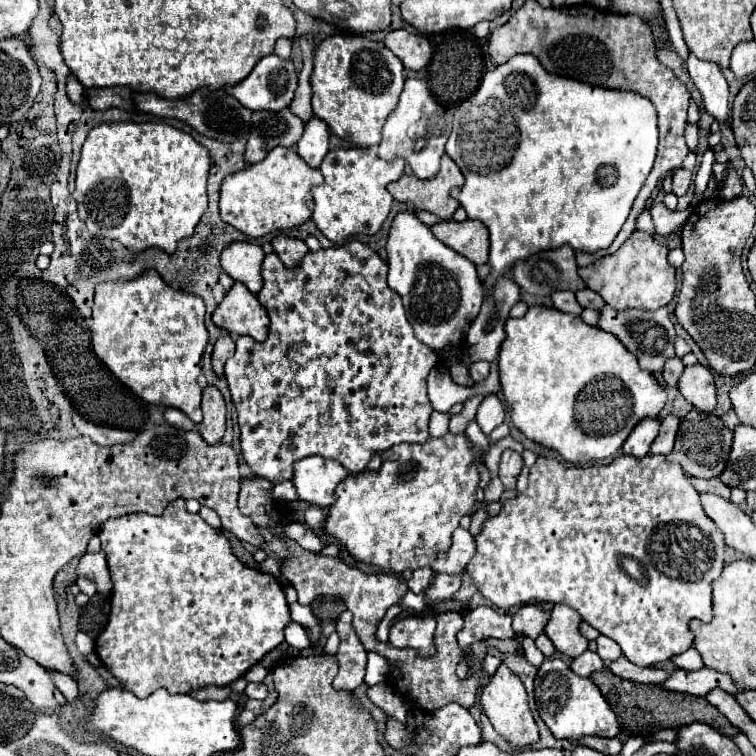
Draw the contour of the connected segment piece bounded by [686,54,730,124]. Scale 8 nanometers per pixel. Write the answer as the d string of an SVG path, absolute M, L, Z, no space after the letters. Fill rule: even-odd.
M690 54L686 68L690 72L692 82L696 84L696 88L702 94L706 114L710 114L718 122L726 124L728 114L730 114L730 110L728 110L728 82L722 76L720 66L716 66L714 62L698 60L694 54Z

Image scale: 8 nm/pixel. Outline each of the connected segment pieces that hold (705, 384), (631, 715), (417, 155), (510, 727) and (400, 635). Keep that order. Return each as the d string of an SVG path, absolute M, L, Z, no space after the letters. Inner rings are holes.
M702 364L686 366L684 374L678 380L678 390L700 412L714 414L716 404L718 404L716 384L714 384L714 376L710 374L706 366Z
M608 668L594 672L590 678L604 694L606 702L610 704L612 712L616 714L616 718L620 722L620 730L626 736L646 738L662 728L678 728L678 726L692 724L692 722L704 722L730 738L734 738L738 734L738 730L734 726L730 726L730 722L724 718L724 714L720 714L718 708L708 704L704 698L694 698L690 694L680 694L680 692L668 692L662 686L654 686L654 684L636 684L630 680L622 680L616 674L610 674Z
M408 78L396 110L388 116L382 128L382 142L378 146L378 156L384 160L394 160L396 156L400 156L410 164L412 172L418 178L422 180L432 178L440 168L440 156L444 154L450 130L452 130L452 110L434 102L425 79Z
M500 664L496 674L490 678L490 682L482 688L482 694L478 698L480 706L484 708L484 714L488 716L488 720L492 722L494 730L516 750L526 748L530 744L538 742L538 726L532 718L532 712L528 708L528 698L526 698L526 690L524 684L520 682L520 678L508 670L506 664Z
M402 616L390 626L390 644L394 648L414 648L420 656L434 656L434 616Z

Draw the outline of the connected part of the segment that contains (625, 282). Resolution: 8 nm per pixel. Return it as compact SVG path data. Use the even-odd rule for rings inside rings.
M634 232L624 242L624 246L618 248L618 252L604 256L586 268L580 268L578 272L586 282L586 286L598 292L608 306L614 306L614 310L626 310L626 308L658 310L660 306L666 306L672 300L676 290L676 278L666 260L666 254L668 248L660 246L650 234Z

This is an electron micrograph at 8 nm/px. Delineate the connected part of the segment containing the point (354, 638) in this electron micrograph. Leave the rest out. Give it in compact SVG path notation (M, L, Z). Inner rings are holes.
M344 610L338 616L336 632L340 634L340 648L338 648L338 674L334 678L334 686L338 690L354 690L364 680L366 668L366 650L352 626L352 612Z

